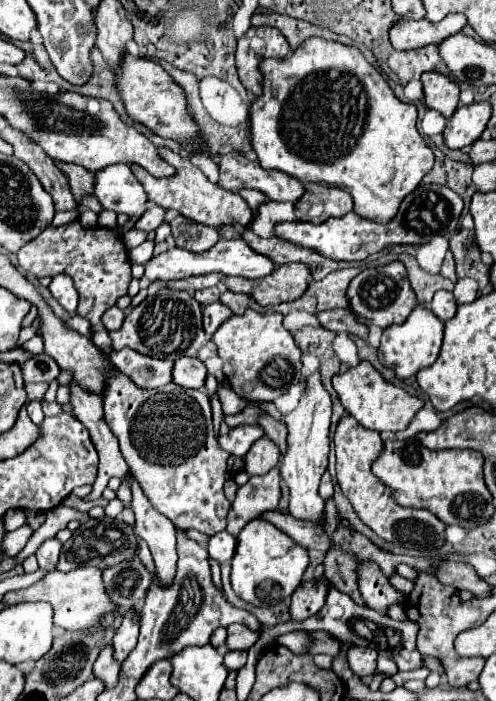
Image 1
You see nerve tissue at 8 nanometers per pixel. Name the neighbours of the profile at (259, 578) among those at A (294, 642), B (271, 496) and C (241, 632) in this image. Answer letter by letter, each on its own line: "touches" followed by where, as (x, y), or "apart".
A: apart
B: touches (245, 525)
C: apart

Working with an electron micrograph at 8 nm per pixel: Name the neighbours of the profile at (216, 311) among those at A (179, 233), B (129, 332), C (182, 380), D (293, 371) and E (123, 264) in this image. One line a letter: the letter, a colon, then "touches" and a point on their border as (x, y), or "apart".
A: apart
B: touches (202, 324)
C: apart
D: touches (221, 324)
E: apart

